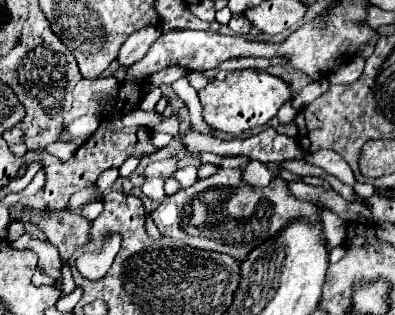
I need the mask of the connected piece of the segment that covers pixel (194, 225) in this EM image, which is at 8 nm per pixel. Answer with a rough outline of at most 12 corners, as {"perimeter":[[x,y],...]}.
{"perimeter":[[220,169],[166,197],[166,237],[240,261],[314,203]]}

